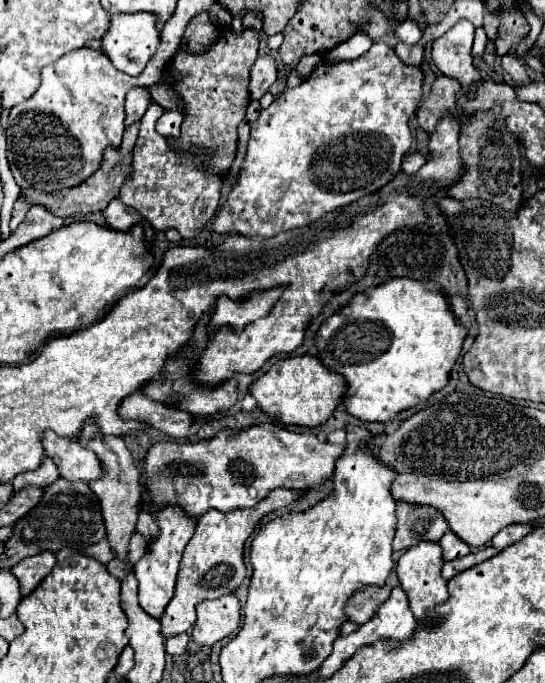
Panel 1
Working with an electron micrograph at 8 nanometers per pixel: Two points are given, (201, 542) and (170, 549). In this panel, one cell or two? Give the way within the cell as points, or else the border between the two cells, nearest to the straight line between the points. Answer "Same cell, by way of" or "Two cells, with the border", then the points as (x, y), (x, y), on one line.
Two cells, with the border (160, 621), (166, 606), (174, 597), (180, 562), (188, 542), (195, 534), (197, 519)

